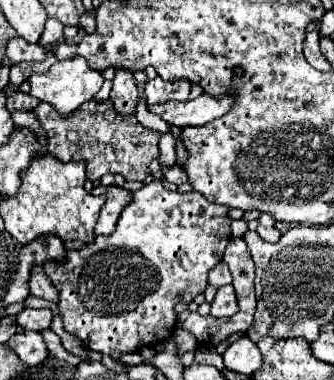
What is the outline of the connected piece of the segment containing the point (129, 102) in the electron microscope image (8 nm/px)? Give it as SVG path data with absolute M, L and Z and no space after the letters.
M117 70L113 78L113 90L111 90L111 102L115 110L123 116L133 116L137 102L139 102L139 88L131 72Z

